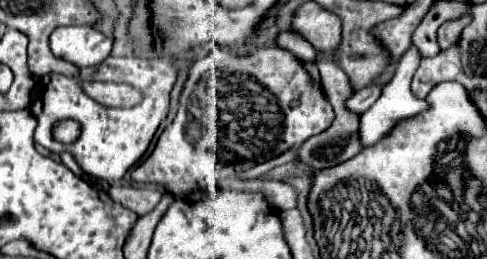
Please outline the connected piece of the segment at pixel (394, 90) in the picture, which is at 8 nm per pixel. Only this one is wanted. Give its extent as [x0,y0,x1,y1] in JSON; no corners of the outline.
[360,46,429,146]

